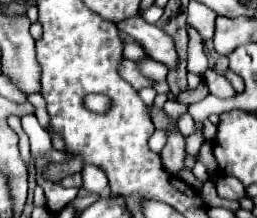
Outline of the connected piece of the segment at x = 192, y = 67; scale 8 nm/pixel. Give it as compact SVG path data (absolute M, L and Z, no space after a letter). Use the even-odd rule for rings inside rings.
M187 26L187 32L189 32L189 64L187 64L187 70L191 74L197 74L199 78L205 78L205 72L209 68L209 58L203 52L203 42L191 26Z

